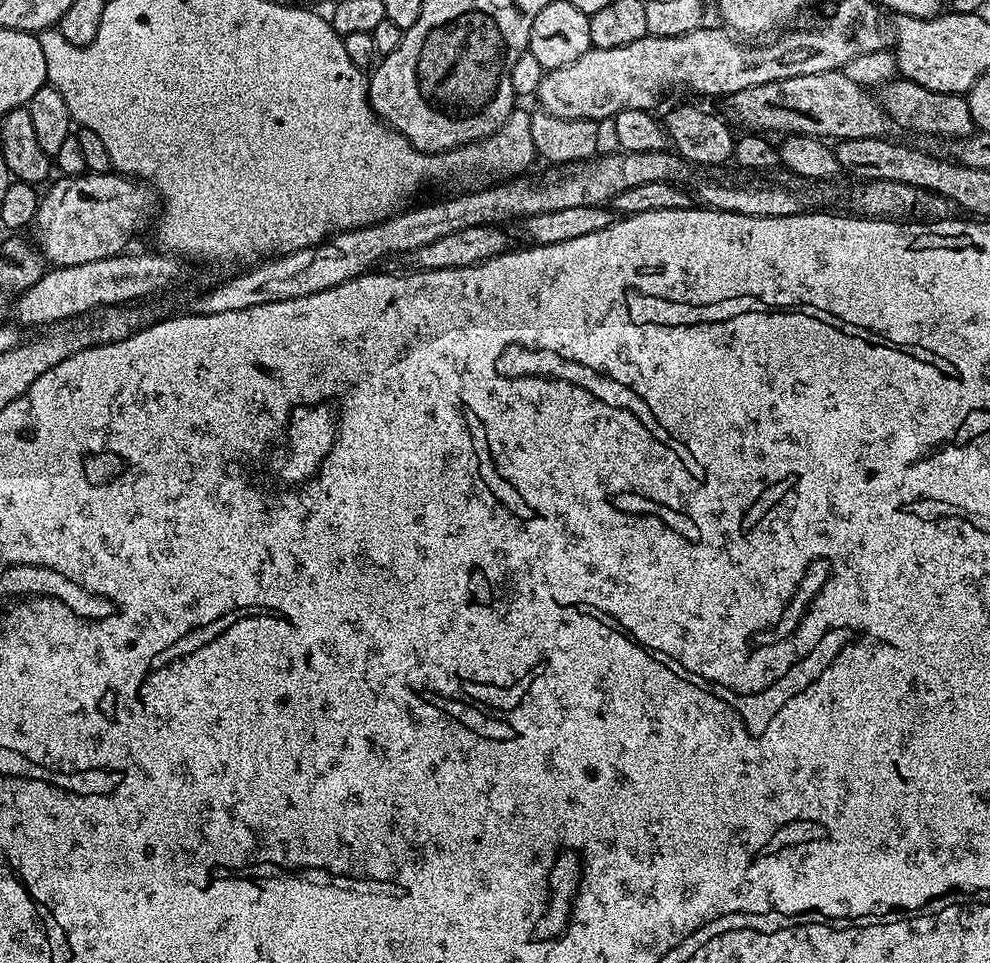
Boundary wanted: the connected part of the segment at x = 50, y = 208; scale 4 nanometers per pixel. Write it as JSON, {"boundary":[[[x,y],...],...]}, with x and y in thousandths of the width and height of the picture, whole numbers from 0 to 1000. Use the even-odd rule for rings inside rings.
{"boundary":[[[116,178],[89,179],[84,183],[61,183],[58,188],[48,200],[43,200],[34,229],[38,256],[43,262],[45,271],[58,278],[83,276],[83,272],[99,272],[99,268],[122,265],[132,254],[129,252],[132,251],[133,244],[149,227],[155,227],[160,216],[160,205],[148,190],[132,183],[118,181]]]}

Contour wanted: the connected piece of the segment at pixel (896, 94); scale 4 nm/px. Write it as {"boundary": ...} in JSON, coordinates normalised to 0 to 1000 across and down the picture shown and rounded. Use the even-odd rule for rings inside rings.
{"boundary":[[[912,81],[898,83],[888,96],[887,104],[895,110],[897,123],[906,134],[930,137],[933,141],[945,141],[949,145],[970,145],[973,141],[981,141],[984,136],[980,110],[973,99],[935,93],[935,89],[927,89]]]}

